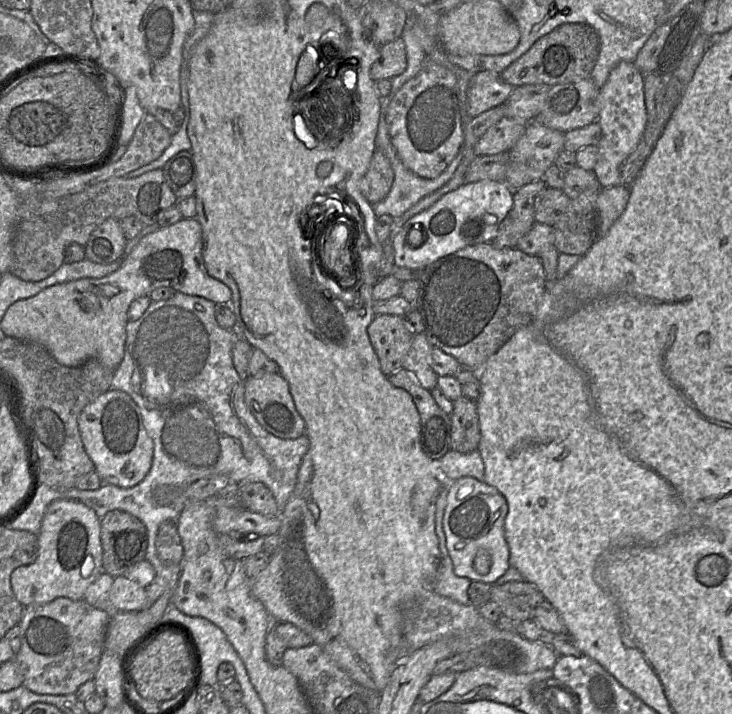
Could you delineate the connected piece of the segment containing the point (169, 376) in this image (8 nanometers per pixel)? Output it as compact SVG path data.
M176 292L175 295L168 299L168 300L161 300L161 301L151 301L149 307L144 312L144 314L141 316L140 319L136 321L128 321L126 325L126 342L125 342L125 349L130 349L132 355L133 361L135 361L138 364L139 368L134 368L133 372L131 371L130 376L131 380L129 382L132 383L132 387L134 390L137 391L137 394L133 394L134 396L134 402L138 406L141 416L142 416L142 422L145 427L145 430L148 434L148 436L152 439L154 444L154 451L153 451L153 458L152 458L152 465L147 473L147 475L144 477L144 479L138 483L137 485L133 487L128 488L122 488L116 485L103 483L98 489L96 490L79 490L76 487L66 489L66 490L55 490L47 485L44 485L41 483L41 486L38 489L37 495L35 499L33 500L30 507L16 520L14 521L9 529L13 530L26 530L34 534L38 534L41 523L44 517L44 514L46 512L46 509L48 505L55 501L55 500L64 500L64 499L72 499L79 501L89 508L91 508L97 515L98 518L102 518L107 512L111 510L121 510L128 512L132 514L133 516L137 517L146 527L147 531L147 549L145 553L145 560L148 561L154 568L156 577L164 578L168 581L171 585L177 585L178 579L180 576L180 563L179 565L164 565L161 560L158 558L157 551L156 551L156 536L159 529L159 526L164 521L170 520L174 521L175 524L177 523L178 517L182 509L186 506L186 499L179 499L175 501L174 503L171 502L167 506L163 505L157 505L153 498L152 498L152 492L153 490L160 486L160 485L168 485L168 486L175 486L178 488L183 488L191 483L195 482L196 480L199 480L201 478L207 478L212 475L225 475L228 477L231 485L237 485L241 482L260 482L263 483L266 487L270 489L272 492L275 502L277 504L278 508L278 517L280 517L281 512L284 510L285 505L296 485L297 482L297 473L300 467L300 464L302 462L302 459L306 452L309 449L310 442L306 434L296 438L296 439L281 439L278 438L271 433L267 432L255 419L251 411L249 410L245 398L244 398L244 381L240 378L239 374L234 368L233 365L233 358L232 358L232 350L233 346L237 340L237 333L239 333L237 330L226 330L221 328L215 317L215 306L216 304L212 301L209 301L203 297L200 296L191 296L186 295L180 292Z

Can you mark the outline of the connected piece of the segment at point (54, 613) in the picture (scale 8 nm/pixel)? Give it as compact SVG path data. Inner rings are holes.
M58 597L40 605L23 608L19 622L21 646L14 660L22 670L22 685L32 692L49 695L75 693L80 685L93 680L109 624L107 612L84 599Z

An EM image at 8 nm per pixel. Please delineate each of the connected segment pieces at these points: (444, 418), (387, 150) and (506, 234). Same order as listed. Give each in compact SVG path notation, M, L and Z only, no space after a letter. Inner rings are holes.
M405 369L388 376L392 385L409 392L420 415L420 444L431 460L439 460L450 450L451 414L445 413L431 392L423 388Z
M395 95L380 97L380 116L379 116L379 125L378 132L375 139L376 149L383 152L386 157L389 159L390 164L394 171L394 180L392 187L388 195L381 201L373 204L373 211L376 217L379 217L384 214L388 214L393 218L400 218L408 209L410 209L414 204L416 204L423 197L431 194L432 192L438 190L443 185L445 185L454 175L455 171L459 167L463 159L463 147L453 159L453 161L448 165L448 167L435 179L425 179L421 178L412 171L410 171L398 157L397 152L391 142L386 115L390 102Z
M539 179L513 190L513 206L491 241L495 248L516 247L518 241L532 228L535 223L535 197L546 187L545 182Z

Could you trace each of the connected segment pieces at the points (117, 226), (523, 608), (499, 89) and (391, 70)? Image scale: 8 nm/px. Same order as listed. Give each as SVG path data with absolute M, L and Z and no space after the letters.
M109 218L91 233L84 247L85 258L102 265L113 263L123 255L126 244L120 221Z
M527 580L494 584L490 590L490 600L498 605L502 617L516 623L532 618L534 609L544 599L540 590Z
M486 70L474 74L467 92L468 115L475 118L504 104L514 88L496 72Z
M400 37L380 47L380 57L372 64L371 77L374 81L392 79L407 68L407 52Z

